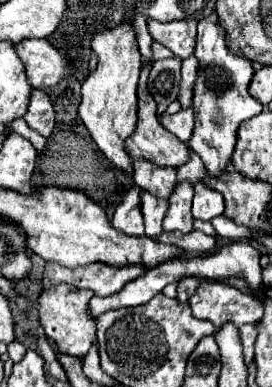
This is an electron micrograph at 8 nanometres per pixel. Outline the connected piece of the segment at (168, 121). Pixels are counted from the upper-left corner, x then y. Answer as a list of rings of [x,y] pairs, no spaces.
[[[183,109],[175,115],[161,115],[161,125],[181,141],[189,141],[195,125],[193,109]]]

